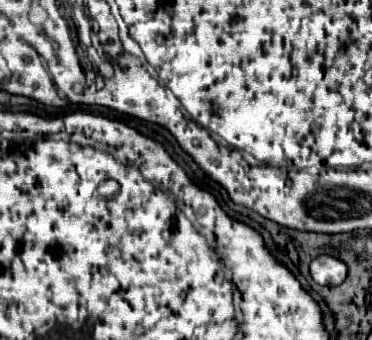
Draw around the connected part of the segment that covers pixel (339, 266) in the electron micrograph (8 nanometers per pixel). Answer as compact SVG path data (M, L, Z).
M322 254L312 260L310 274L312 274L314 282L318 282L320 286L338 286L344 282L344 278L348 274L348 266L340 258Z

